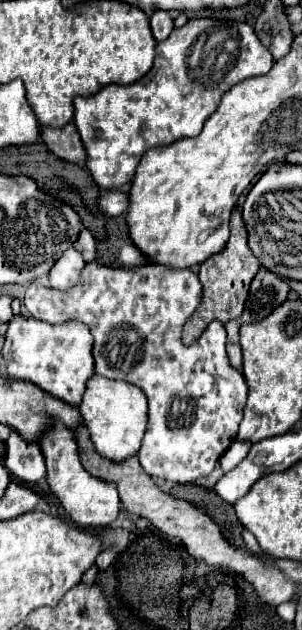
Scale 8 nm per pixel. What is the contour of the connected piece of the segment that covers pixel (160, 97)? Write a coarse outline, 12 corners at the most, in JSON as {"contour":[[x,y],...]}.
{"contour":[[192,18],[152,70],[74,100],[86,168],[128,184],[274,60],[246,22]]}

